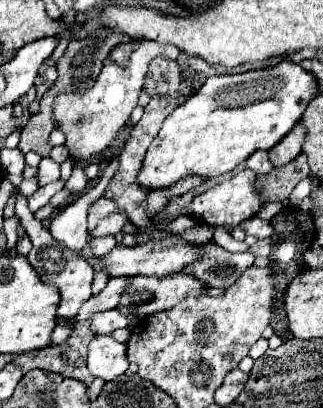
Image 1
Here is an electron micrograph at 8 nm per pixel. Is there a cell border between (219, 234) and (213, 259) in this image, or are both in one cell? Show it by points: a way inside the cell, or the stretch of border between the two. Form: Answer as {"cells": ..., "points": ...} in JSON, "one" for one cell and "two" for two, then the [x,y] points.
{"cells":"two","points":[[213,241],[216,245],[222,247],[222,249],[230,251],[230,253],[249,252]]}

